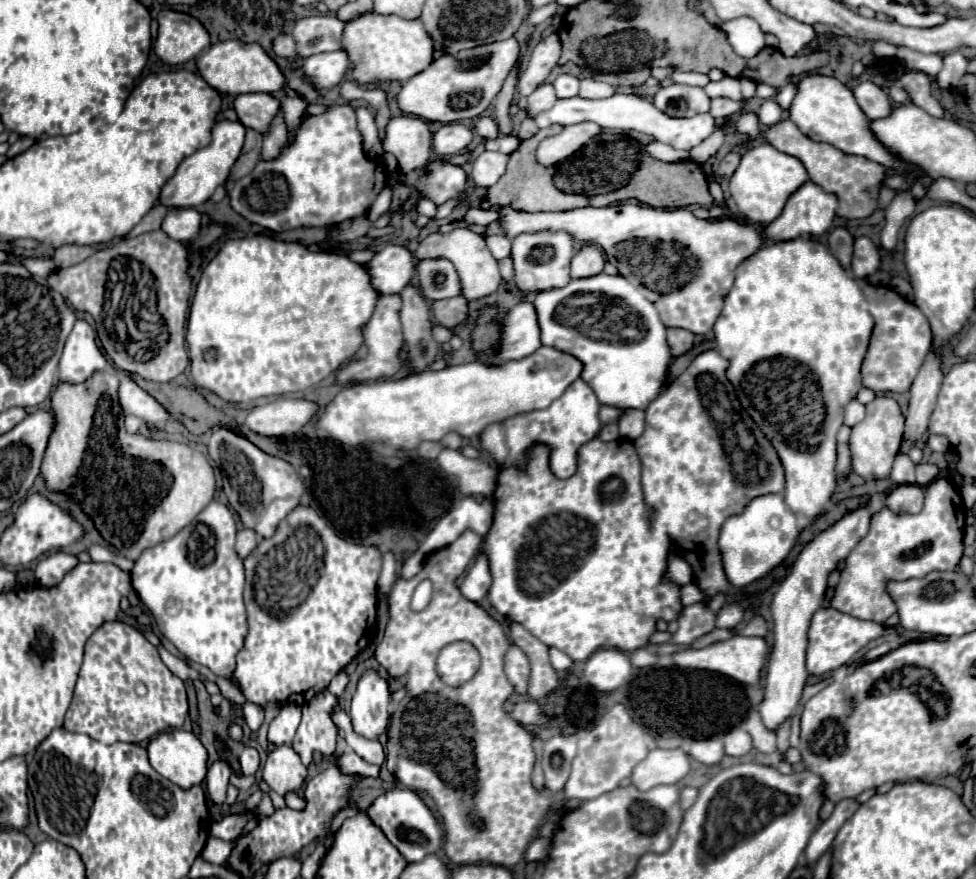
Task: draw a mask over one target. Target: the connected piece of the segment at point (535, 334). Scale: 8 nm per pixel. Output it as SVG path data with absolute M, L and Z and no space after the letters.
M518 303L502 319L502 351L498 359L524 359L540 347L542 343L536 307L532 303Z

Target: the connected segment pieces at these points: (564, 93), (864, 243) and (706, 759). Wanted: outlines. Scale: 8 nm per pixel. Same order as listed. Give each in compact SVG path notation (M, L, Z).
M558 75L558 77L556 77L556 81L554 81L552 85L554 85L556 95L558 95L560 99L576 97L576 95L578 95L580 79L578 79L578 77L572 77L572 75Z
M858 237L854 241L854 257L852 257L852 275L856 279L864 279L872 275L880 265L880 251L868 237Z
M706 739L706 741L696 741L692 747L690 747L690 755L704 763L704 765L716 765L720 763L720 759L724 757L724 747L720 741L714 741L714 739Z

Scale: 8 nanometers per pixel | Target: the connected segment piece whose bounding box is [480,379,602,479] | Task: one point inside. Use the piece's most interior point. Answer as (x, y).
(572, 420)

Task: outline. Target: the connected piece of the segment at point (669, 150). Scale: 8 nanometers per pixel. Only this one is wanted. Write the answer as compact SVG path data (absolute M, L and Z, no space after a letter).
M654 141L646 147L646 153L660 159L660 161L666 161L666 163L680 163L680 161L688 161L690 159L690 153L688 151L676 151L674 147L668 147L666 143L660 143L660 141Z

